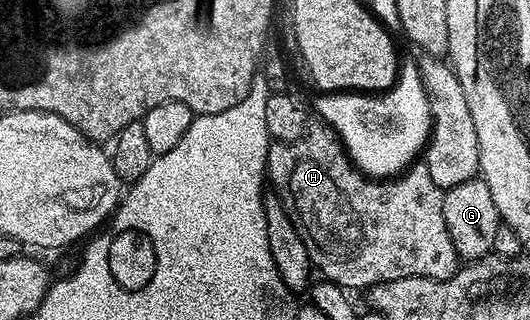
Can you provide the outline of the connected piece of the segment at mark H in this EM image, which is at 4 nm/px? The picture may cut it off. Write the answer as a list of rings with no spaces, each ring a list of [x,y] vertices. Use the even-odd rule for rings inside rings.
[[[313,124],[306,129],[303,136],[294,142],[274,142],[269,143],[269,154],[265,158],[265,168],[268,181],[278,198],[281,199],[283,208],[287,208],[287,216],[291,216],[291,224],[303,236],[303,244],[307,244],[310,263],[322,270],[324,277],[330,282],[348,288],[350,291],[361,290],[371,286],[377,286],[387,280],[399,280],[400,278],[434,278],[435,280],[447,280],[459,269],[459,259],[455,252],[455,244],[451,244],[451,236],[447,232],[447,220],[443,220],[443,188],[431,180],[431,172],[423,164],[414,164],[404,171],[400,176],[394,176],[388,180],[378,180],[370,178],[361,173],[349,155],[345,153],[340,138],[330,126],[324,124]]]

